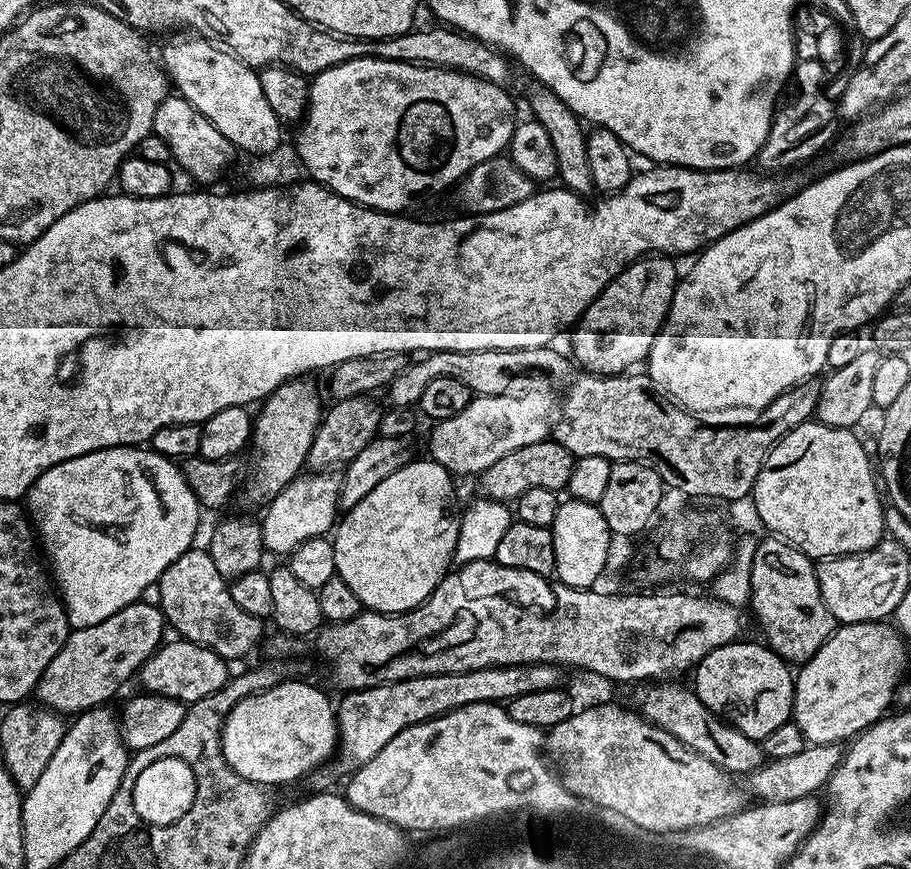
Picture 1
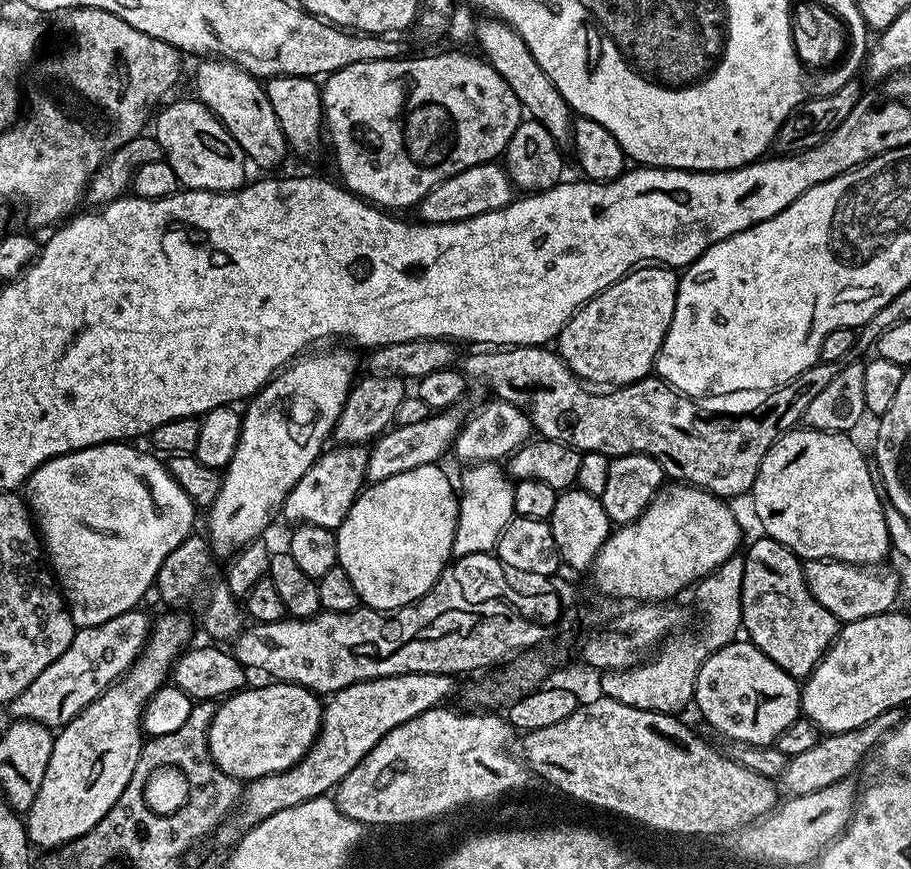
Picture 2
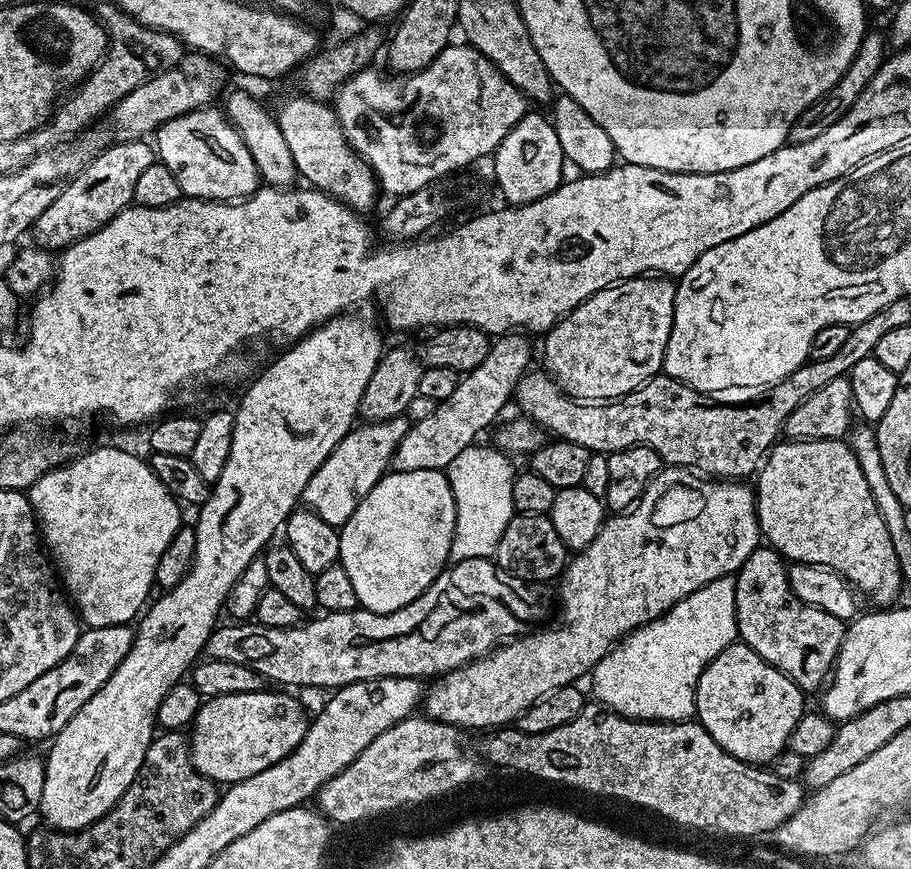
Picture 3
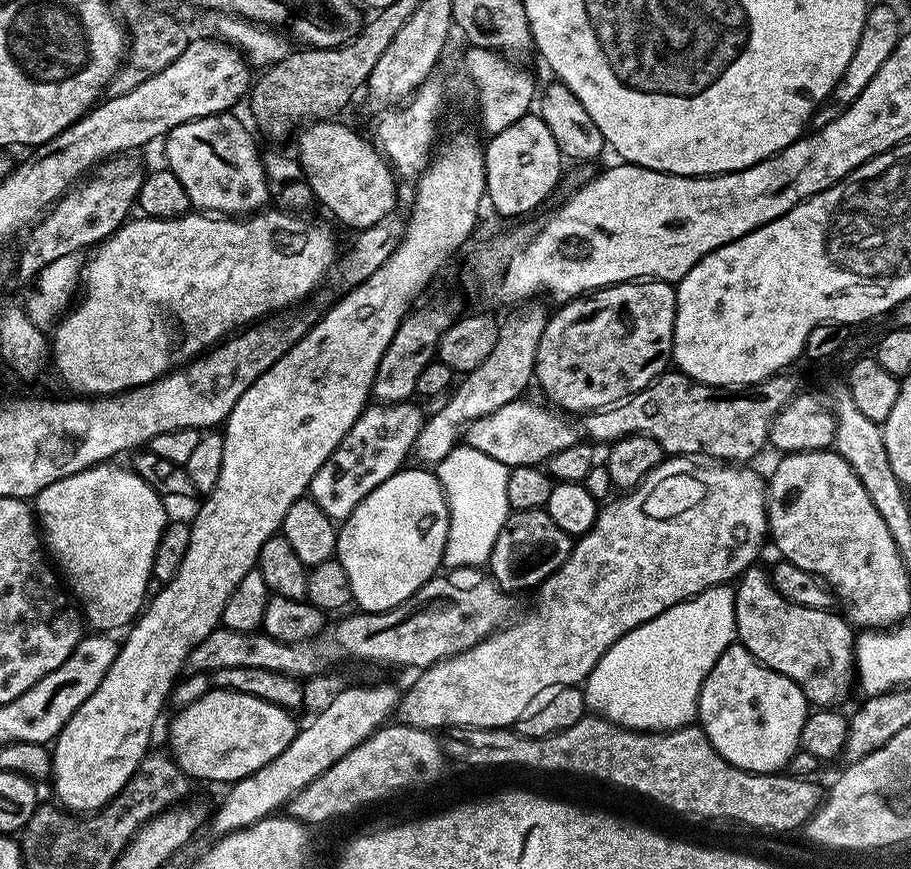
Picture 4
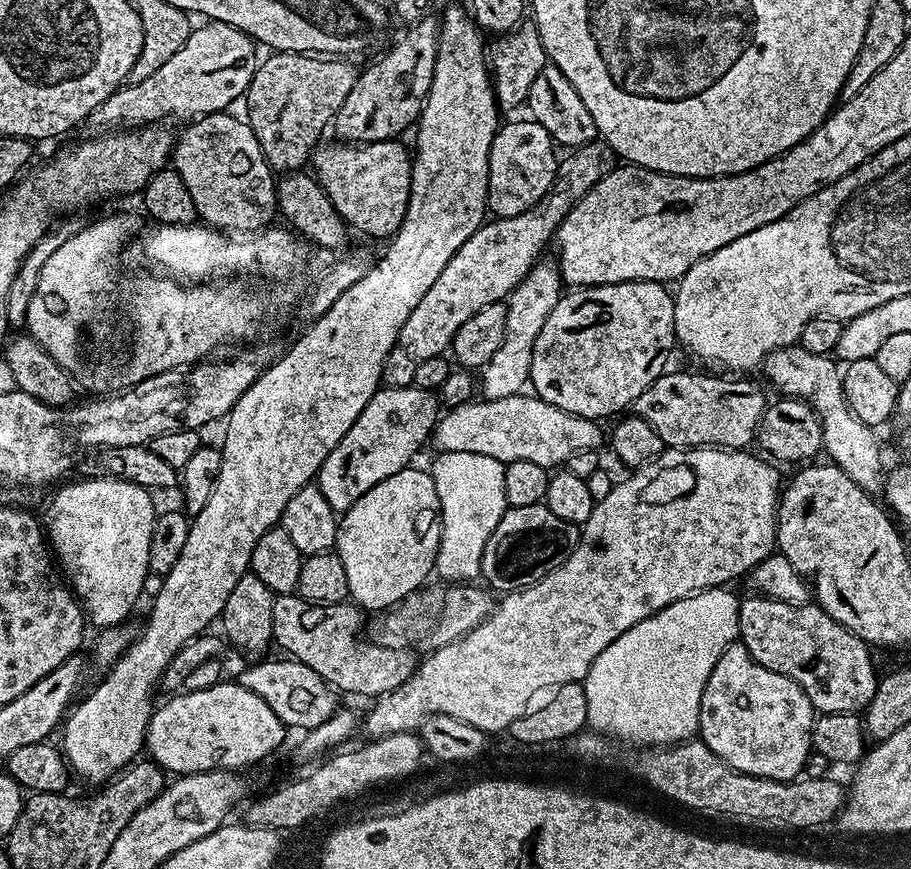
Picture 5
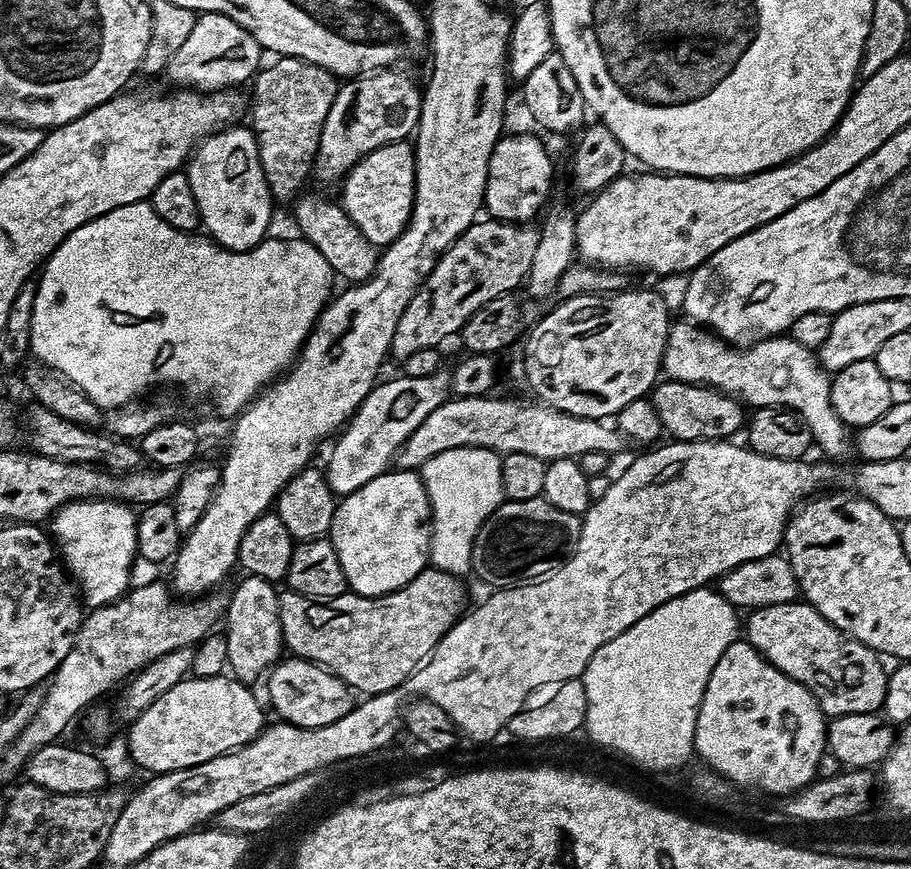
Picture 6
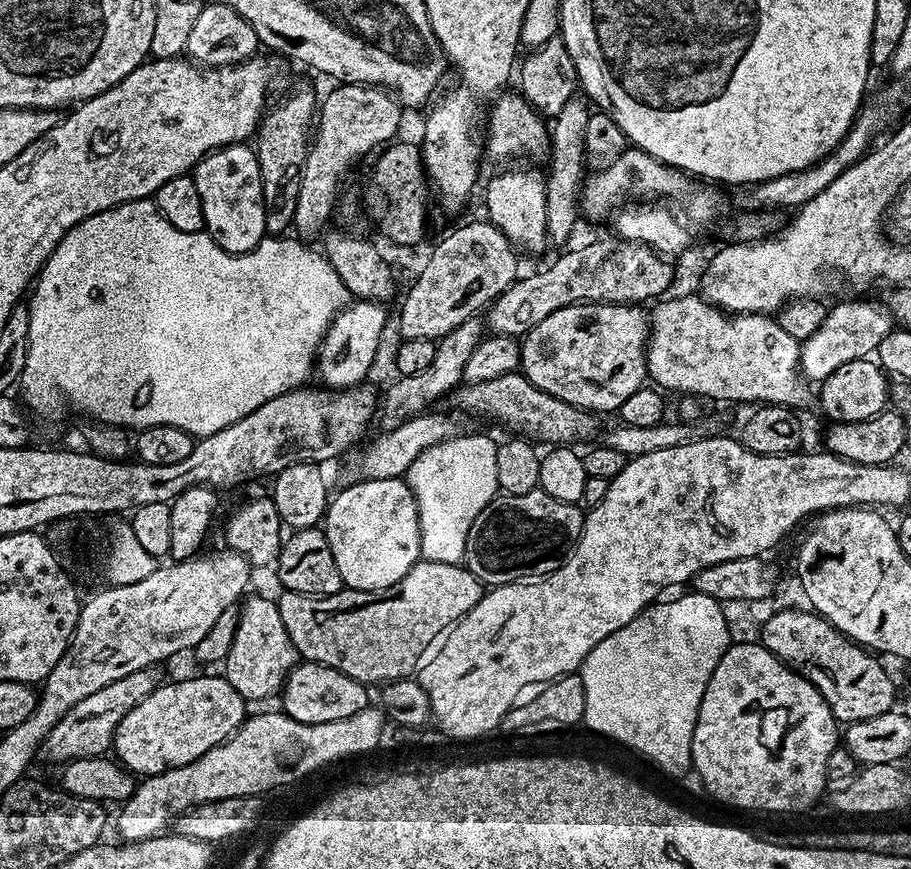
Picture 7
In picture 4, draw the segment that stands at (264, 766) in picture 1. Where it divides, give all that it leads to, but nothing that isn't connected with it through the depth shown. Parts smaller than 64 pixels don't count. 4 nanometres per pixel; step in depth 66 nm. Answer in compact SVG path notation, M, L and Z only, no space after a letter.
M213 687L198 702L179 709L168 728L170 755L193 781L245 780L266 762L274 762L290 742L294 742L298 723L289 709L250 694Z

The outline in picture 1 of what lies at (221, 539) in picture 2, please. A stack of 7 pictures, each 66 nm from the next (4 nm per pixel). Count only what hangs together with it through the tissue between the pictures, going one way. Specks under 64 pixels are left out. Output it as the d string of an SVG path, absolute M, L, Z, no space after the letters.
M308 378L287 380L259 405L260 413L258 411L255 413L250 444L251 447L256 447L256 457L252 460L252 477L249 480L247 477L246 488L248 484L248 496L256 504L263 505L265 502L273 500L291 480L295 480L297 476L301 475L302 469L308 463L310 446L314 442L314 436L322 419L320 392L310 381L311 379Z

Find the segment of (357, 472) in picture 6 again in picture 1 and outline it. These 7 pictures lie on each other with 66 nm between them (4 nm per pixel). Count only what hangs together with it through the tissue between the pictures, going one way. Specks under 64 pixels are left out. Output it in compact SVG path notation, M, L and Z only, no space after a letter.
M331 471L301 474L285 486L263 509L264 546L269 553L291 554L302 542L315 536L328 536L338 520L341 477Z

